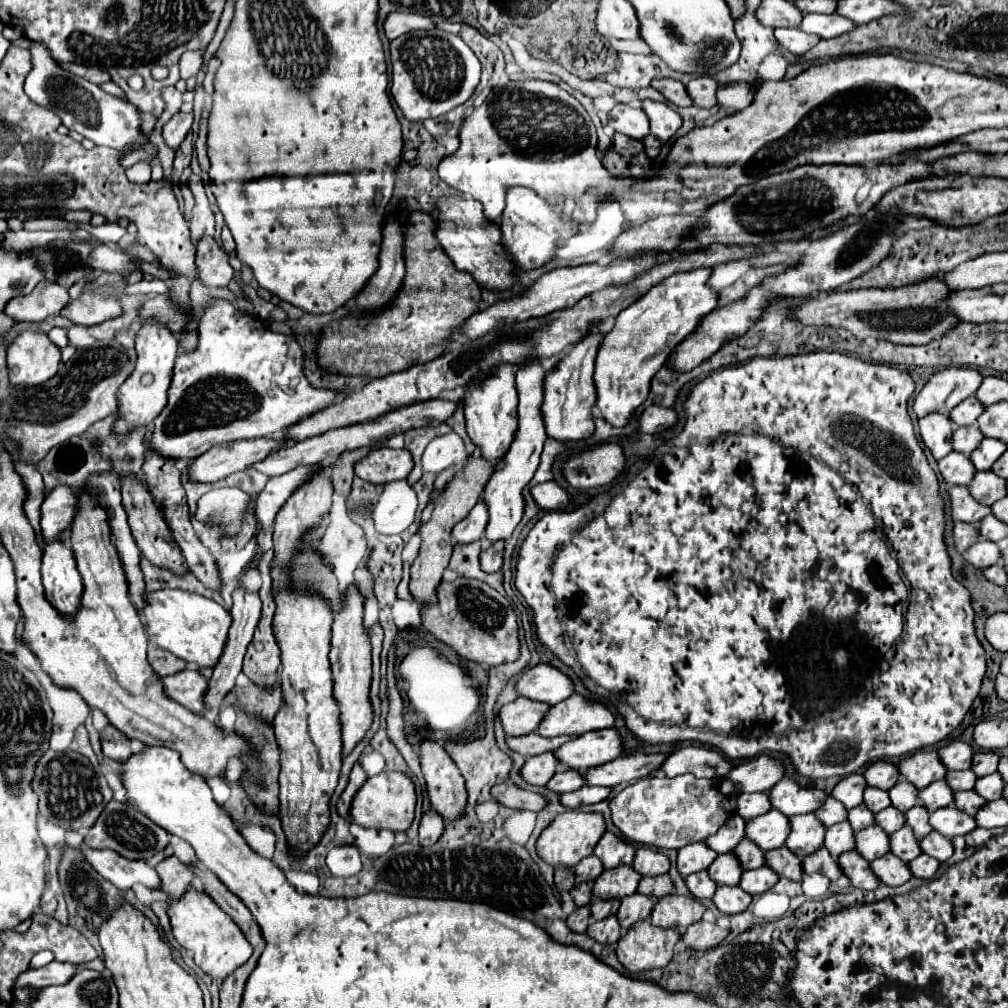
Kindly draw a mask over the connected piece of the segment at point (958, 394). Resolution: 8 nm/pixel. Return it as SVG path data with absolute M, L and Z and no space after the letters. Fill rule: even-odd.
M947 367L937 371L923 391L917 395L913 409L917 417L925 417L927 413L949 413L963 399L979 389L983 377L977 369L971 367Z

